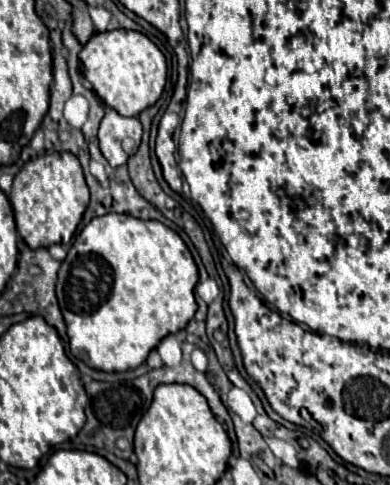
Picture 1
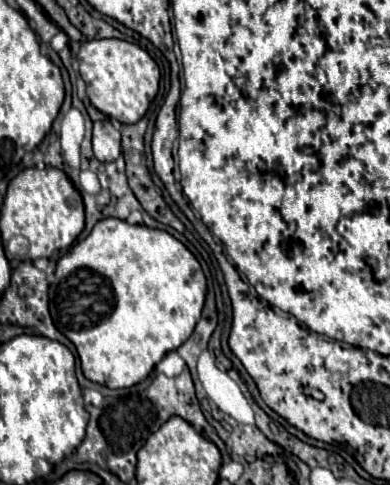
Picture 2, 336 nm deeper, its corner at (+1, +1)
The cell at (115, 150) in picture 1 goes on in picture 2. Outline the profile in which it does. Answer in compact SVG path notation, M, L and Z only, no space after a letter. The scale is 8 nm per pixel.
M111 120L93 124L93 154L99 162L113 162L121 154L121 134Z

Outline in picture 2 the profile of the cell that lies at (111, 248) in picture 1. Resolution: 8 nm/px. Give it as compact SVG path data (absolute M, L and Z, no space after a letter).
M103 218L95 224L91 234L83 242L77 242L75 246L71 246L67 250L67 254L63 254L59 258L57 270L55 270L55 280L49 288L49 300L51 300L49 308L51 308L51 316L53 316L57 330L61 334L65 334L75 344L77 354L81 358L81 370L83 370L85 378L89 378L91 382L97 382L101 386L107 386L107 388L131 388L131 386L143 382L149 376L149 372L153 370L153 366L167 352L177 350L191 336L197 320L201 318L201 310L203 310L203 302L205 302L205 290L207 290L207 280L205 280L203 270L201 270L201 264L171 234L167 234L165 230L155 230L155 228L147 228L147 226L133 226L133 224L119 220L119 218Z

